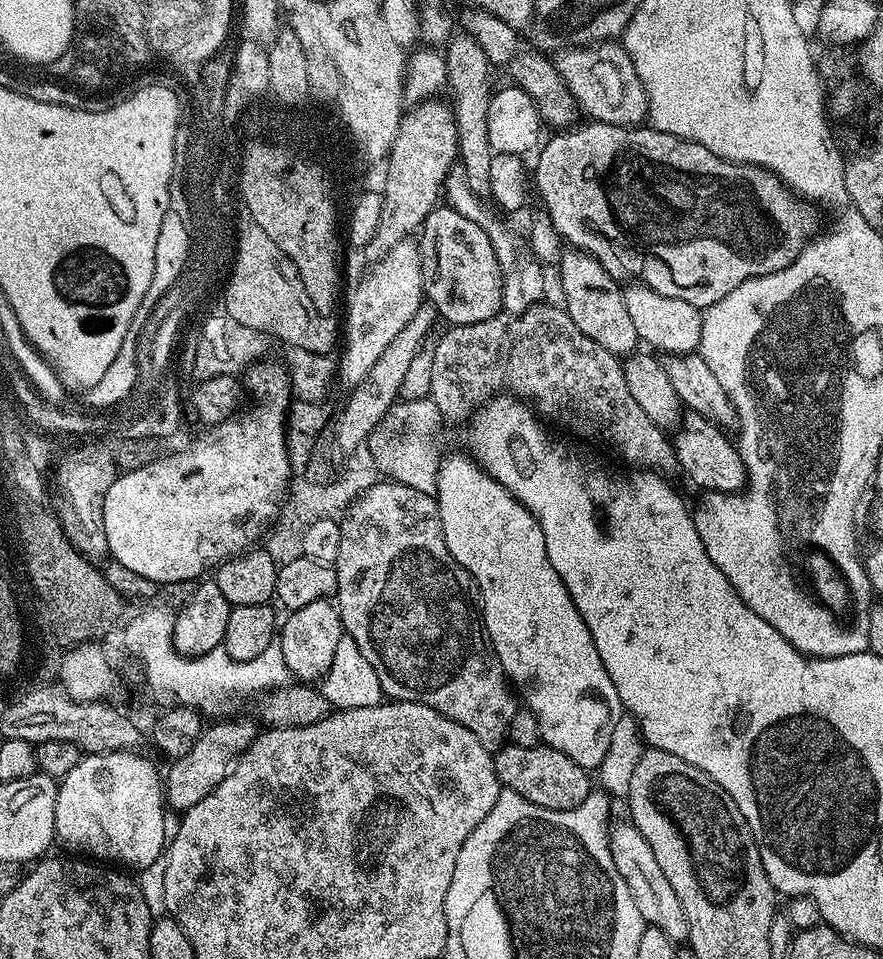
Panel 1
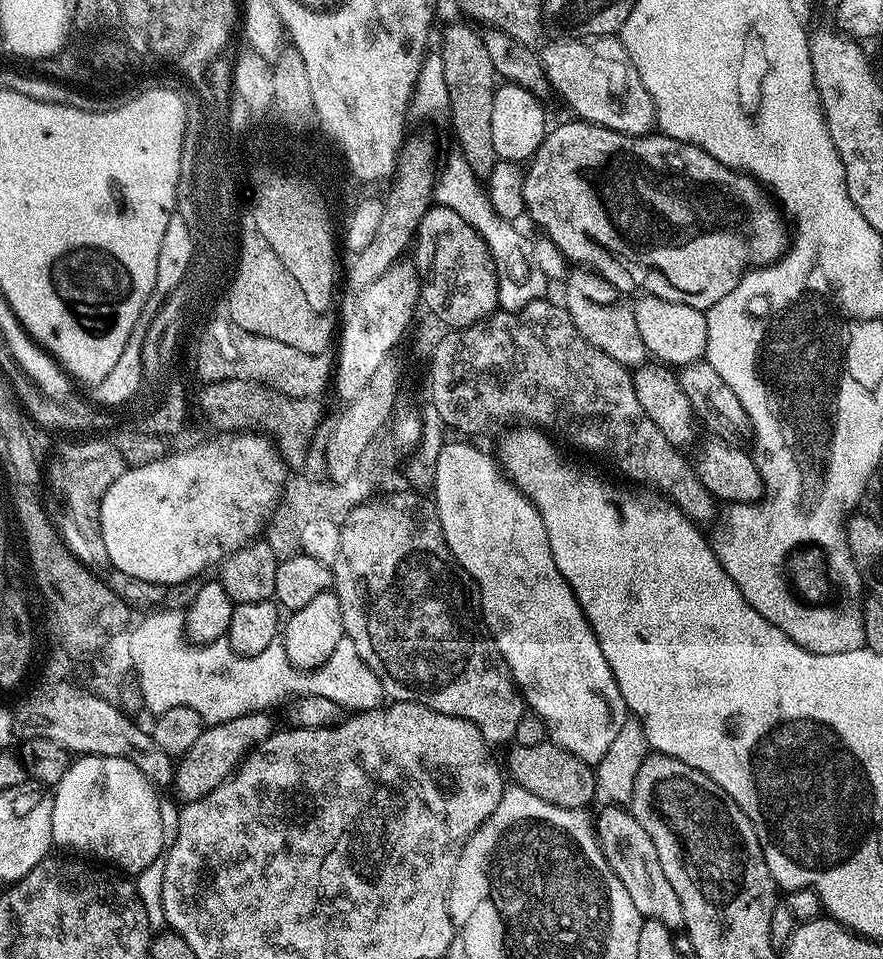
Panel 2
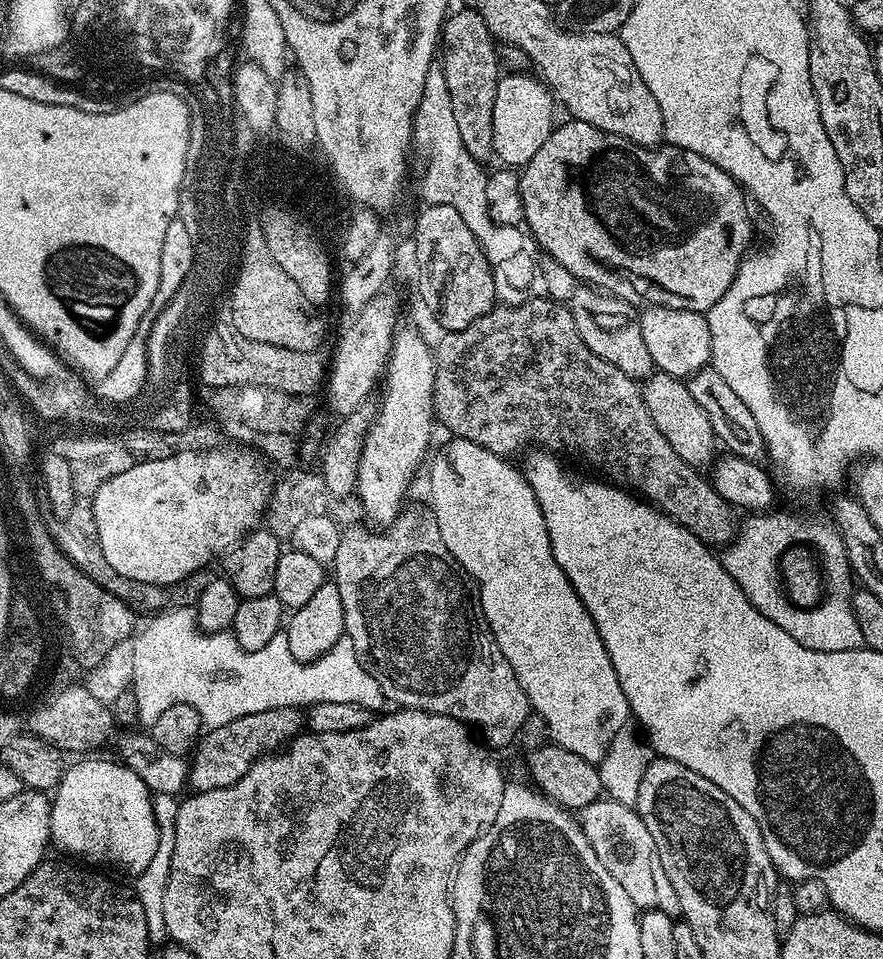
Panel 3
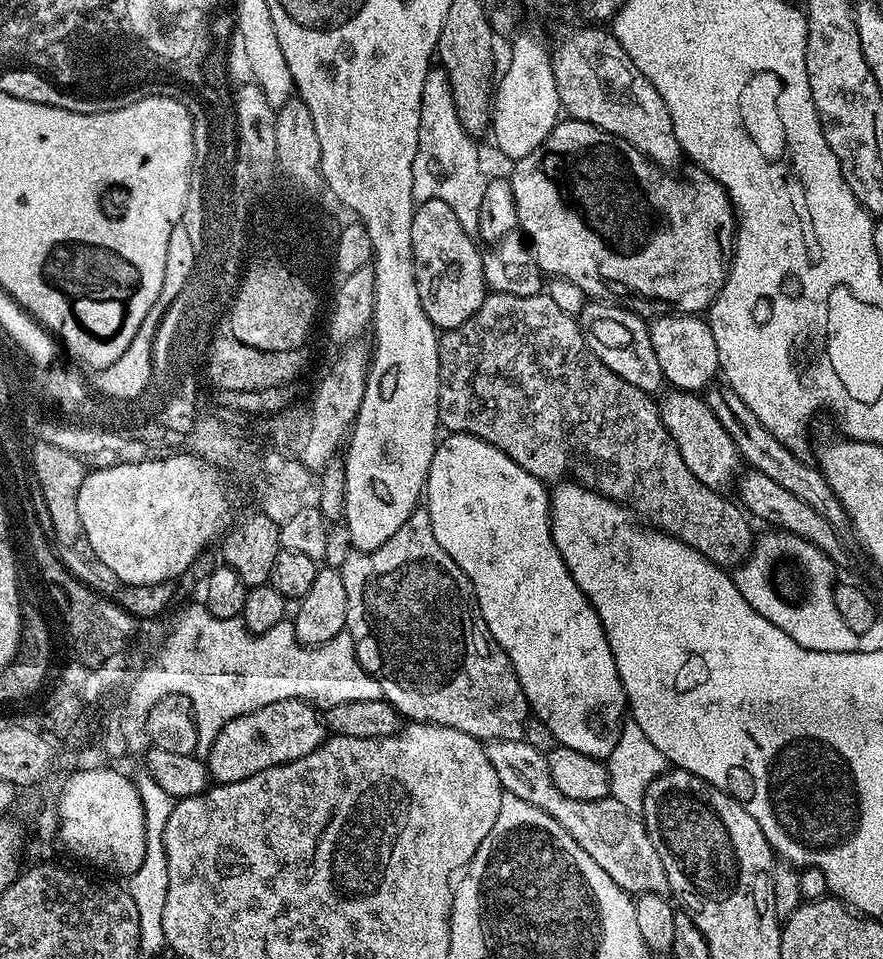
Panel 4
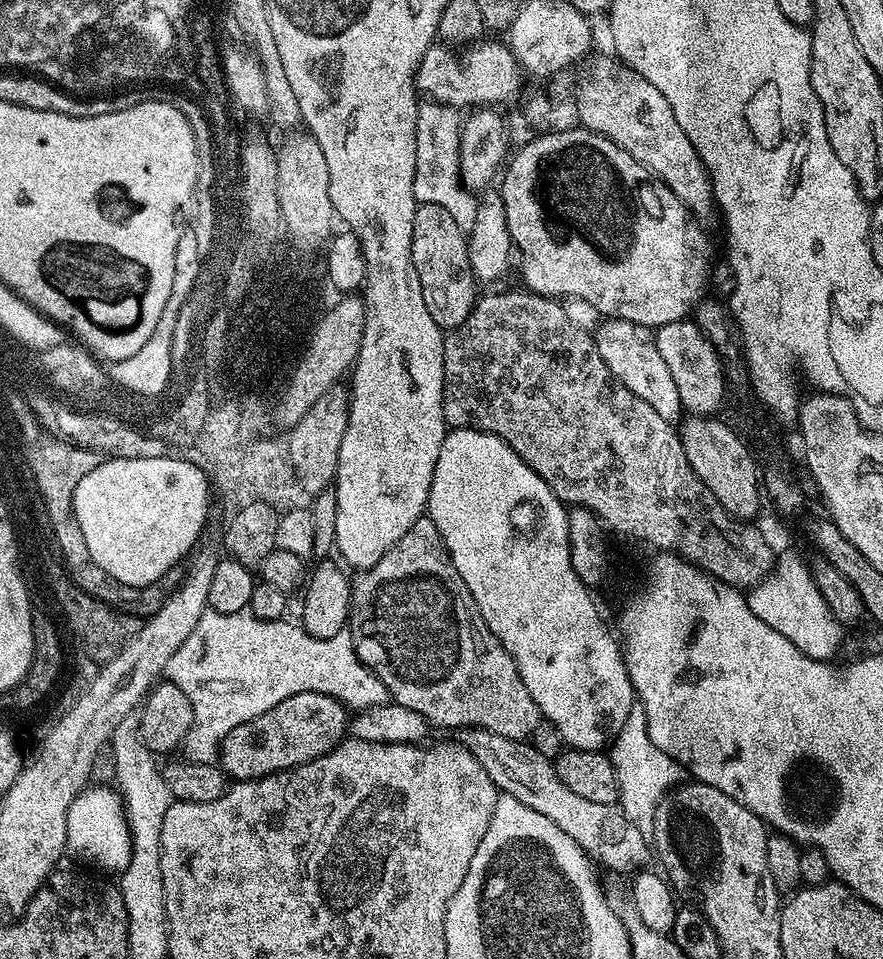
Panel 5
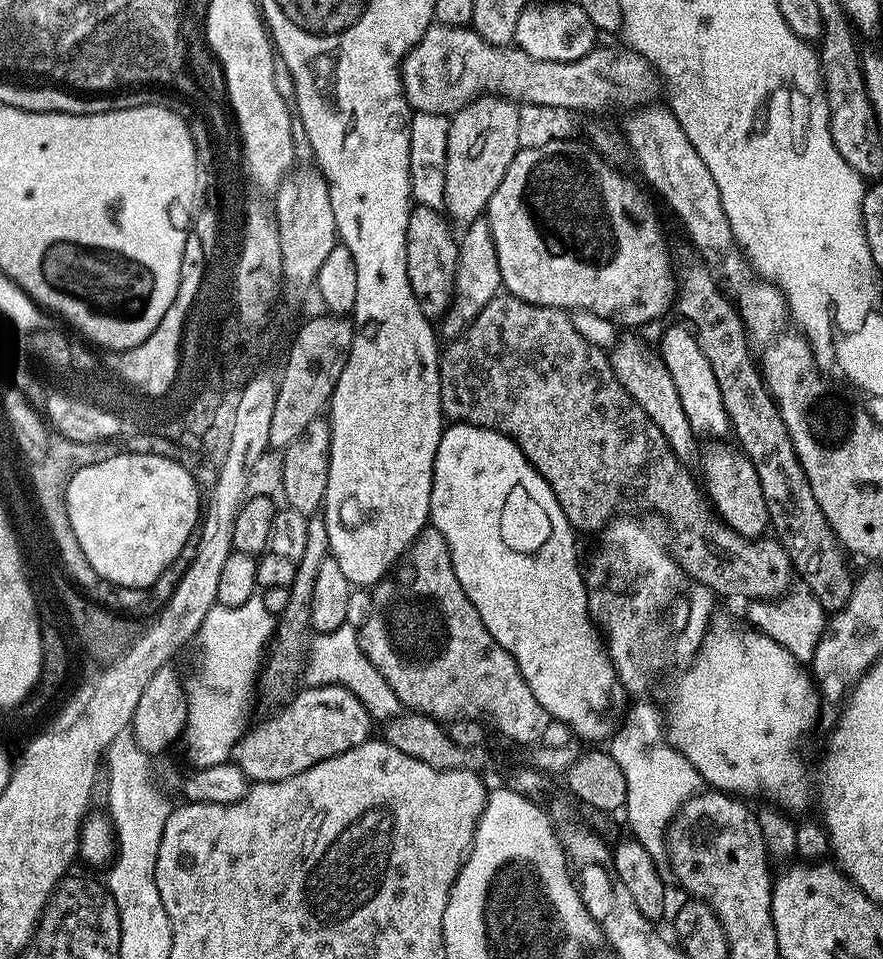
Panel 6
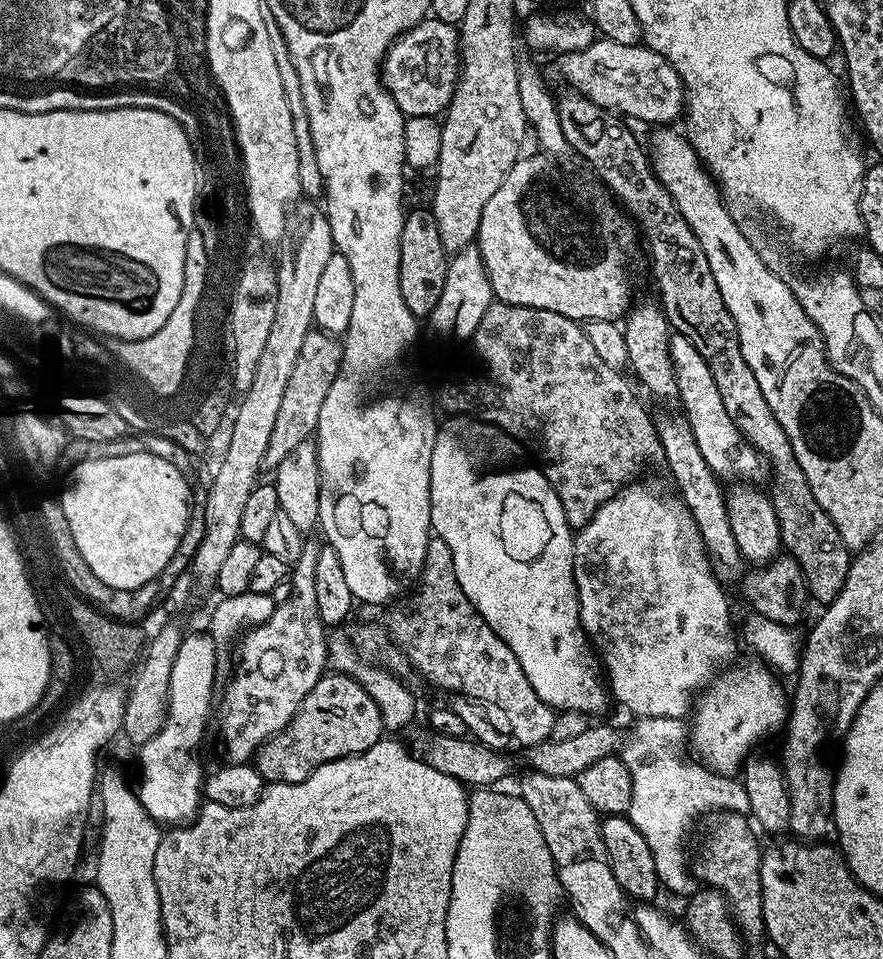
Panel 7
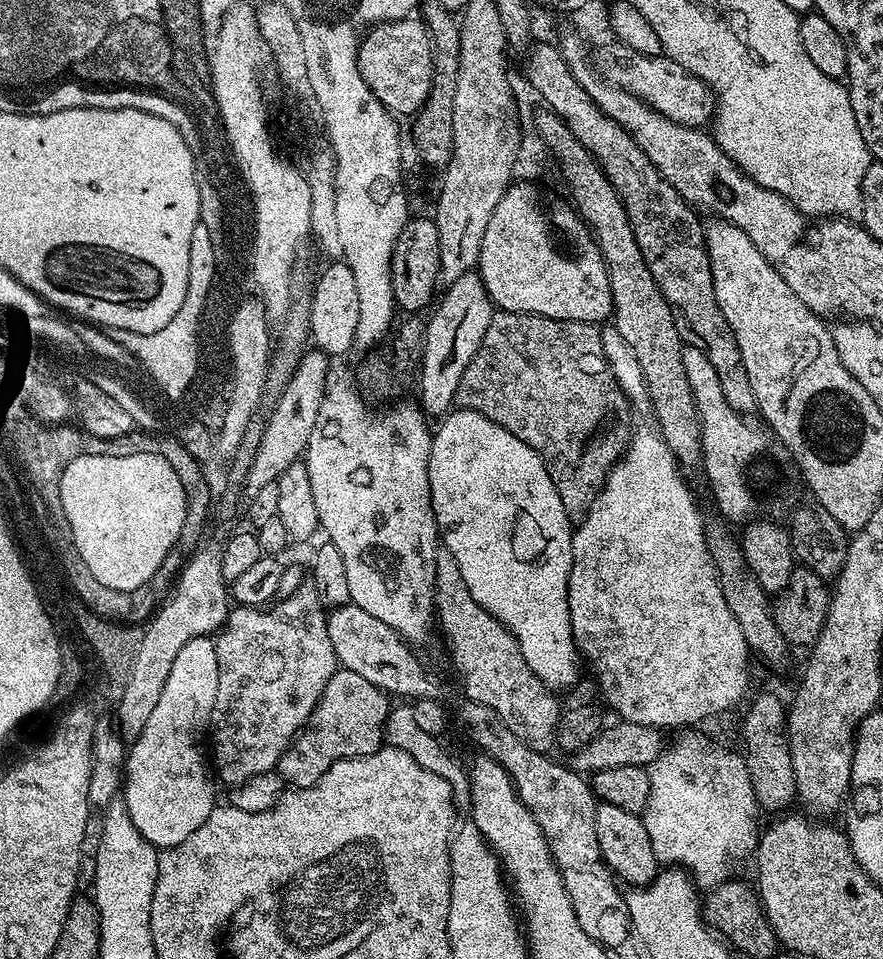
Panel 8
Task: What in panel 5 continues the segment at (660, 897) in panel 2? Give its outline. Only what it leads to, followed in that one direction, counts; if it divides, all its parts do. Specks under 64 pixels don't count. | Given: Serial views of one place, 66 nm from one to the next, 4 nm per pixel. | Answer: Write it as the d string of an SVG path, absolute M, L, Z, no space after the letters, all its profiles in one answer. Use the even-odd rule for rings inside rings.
M462 728L458 732L458 743L474 758L478 758L478 766L490 774L490 782L505 796L518 798L522 806L530 806L530 810L538 810L558 830L563 830L578 842L578 846L589 857L601 860L608 868L616 872L635 873L643 869L650 856L649 841L626 818L626 814L620 809L619 803L607 804L606 802L589 802L586 798L574 794L558 778L556 765L546 759L528 740L515 740L514 738L502 738L502 734L494 734L485 728Z

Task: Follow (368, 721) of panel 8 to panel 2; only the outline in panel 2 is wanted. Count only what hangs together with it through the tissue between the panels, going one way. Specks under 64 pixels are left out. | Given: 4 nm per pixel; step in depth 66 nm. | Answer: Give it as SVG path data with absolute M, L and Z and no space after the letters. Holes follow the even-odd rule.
M267 711L251 712L238 718L230 718L230 722L205 726L202 734L198 734L198 739L194 741L194 746L190 746L190 750L186 750L186 754L179 757L176 765L174 789L181 796L181 801L202 798L230 779L249 752L273 734L274 726L268 716L271 715Z

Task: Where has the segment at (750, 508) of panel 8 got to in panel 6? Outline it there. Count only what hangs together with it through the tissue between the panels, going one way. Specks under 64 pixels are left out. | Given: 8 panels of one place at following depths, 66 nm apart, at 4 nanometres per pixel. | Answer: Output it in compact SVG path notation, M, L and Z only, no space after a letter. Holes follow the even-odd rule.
M675 322L664 332L660 340L658 355L660 361L670 370L670 378L674 378L674 386L678 389L678 399L682 402L682 410L686 410L686 418L690 418L690 426L695 430L697 437L712 436L708 438L720 438L716 436L728 436L728 415L722 406L722 394L718 394L718 382L714 382L714 370L710 370L710 362L706 362L706 354L698 350L698 342L694 338L691 328L683 323Z

